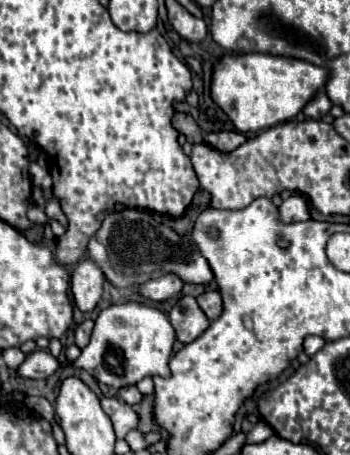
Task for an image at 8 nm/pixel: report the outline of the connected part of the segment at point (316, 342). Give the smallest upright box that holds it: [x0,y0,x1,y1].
[303,336,325,356]

